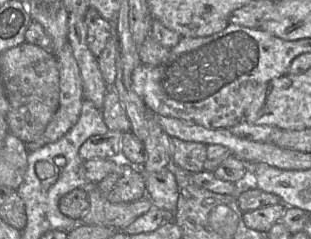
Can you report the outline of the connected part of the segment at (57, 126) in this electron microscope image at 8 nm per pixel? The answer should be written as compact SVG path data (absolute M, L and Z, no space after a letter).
M67 42L55 55L59 70L59 107L43 134L35 141L25 143L28 152L53 143L64 136L78 121L85 100L78 63Z

